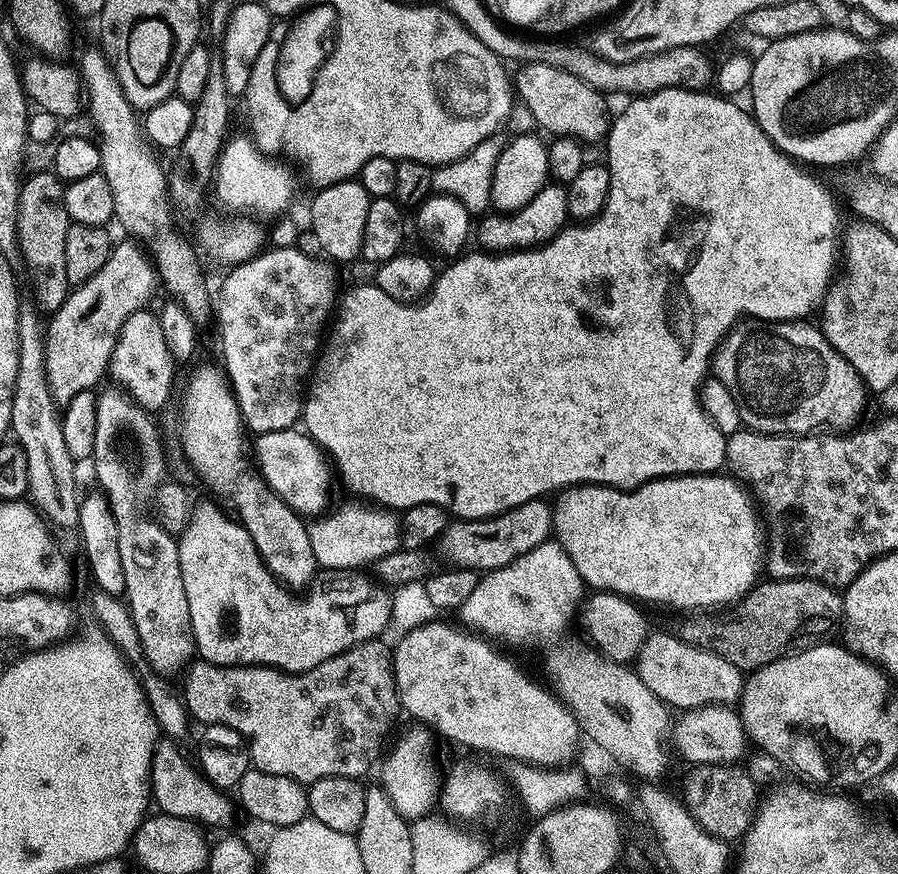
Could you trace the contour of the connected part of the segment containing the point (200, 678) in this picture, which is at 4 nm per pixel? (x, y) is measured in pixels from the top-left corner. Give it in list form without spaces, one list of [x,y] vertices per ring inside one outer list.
[[[377,638],[367,640],[342,654],[334,654],[334,658],[326,658],[318,666],[314,666],[309,672],[281,672],[278,668],[269,668],[267,666],[222,666],[221,664],[205,664],[196,662],[187,669],[184,680],[184,692],[182,699],[190,713],[193,721],[201,720],[201,725],[221,724],[230,726],[242,734],[248,746],[248,755],[250,757],[251,767],[262,770],[266,774],[282,774],[294,778],[299,784],[305,786],[318,782],[327,776],[351,776],[353,778],[364,778],[364,775],[372,768],[372,763],[379,761],[382,756],[380,747],[384,744],[384,739],[388,736],[388,731],[392,728],[392,723],[396,720],[396,715],[401,715],[400,692],[396,689],[396,675],[392,665],[393,649],[384,645],[383,639]]]

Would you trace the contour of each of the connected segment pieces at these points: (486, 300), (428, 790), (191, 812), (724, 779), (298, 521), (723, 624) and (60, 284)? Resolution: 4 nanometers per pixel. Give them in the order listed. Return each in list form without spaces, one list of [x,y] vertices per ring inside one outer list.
[[[667,88],[667,89],[666,89],[666,90],[658,90],[658,91],[657,91],[657,92],[653,92],[653,93],[652,93],[652,95],[651,95],[651,96],[638,96],[638,97],[635,97],[635,98],[632,98],[632,99],[629,99],[629,100],[628,100],[628,101],[627,101],[627,102],[628,102],[628,103],[629,103],[629,104],[628,104],[628,105],[626,105],[626,106],[625,106],[625,108],[624,108],[624,109],[622,109],[622,110],[621,110],[621,112],[620,112],[620,113],[618,113],[618,114],[617,114],[617,116],[616,116],[616,113],[615,113],[615,116],[614,116],[614,119],[613,119],[613,120],[612,120],[612,121],[611,121],[611,124],[610,124],[610,127],[609,127],[609,130],[608,130],[608,134],[607,134],[607,137],[606,137],[606,145],[607,145],[607,144],[608,144],[608,157],[606,157],[606,163],[607,163],[607,166],[608,166],[608,173],[609,173],[609,174],[610,174],[610,190],[609,190],[609,191],[608,191],[608,197],[607,197],[607,198],[606,198],[606,202],[605,202],[605,203],[604,203],[604,209],[603,209],[603,210],[602,210],[602,211],[601,211],[601,212],[599,212],[599,213],[598,213],[598,214],[597,214],[597,215],[596,215],[596,216],[593,216],[593,217],[592,217],[592,219],[591,219],[591,220],[589,220],[589,221],[587,221],[587,222],[580,222],[580,223],[577,223],[577,224],[576,224],[576,225],[575,225],[575,226],[576,226],[576,227],[577,227],[577,228],[572,228],[572,227],[573,227],[573,226],[566,226],[566,227],[564,227],[564,229],[563,229],[563,230],[562,230],[562,231],[560,231],[560,233],[558,233],[558,234],[557,234],[557,235],[556,235],[556,236],[555,236],[555,238],[553,238],[553,240],[549,240],[549,241],[548,241],[548,243],[547,243],[547,244],[542,244],[542,245],[540,245],[540,247],[538,247],[538,248],[530,248],[530,249],[527,249],[527,250],[521,250],[521,251],[518,251],[518,252],[506,252],[506,253],[503,253],[503,254],[485,254],[485,253],[484,253],[484,252],[483,252],[483,251],[480,251],[480,250],[476,250],[476,253],[474,253],[474,254],[473,254],[473,256],[468,256],[468,255],[469,255],[469,254],[464,254],[464,255],[461,255],[461,256],[460,256],[460,257],[459,257],[459,258],[456,258],[456,259],[453,259],[453,260],[452,260],[452,261],[451,261],[451,263],[449,263],[449,264],[452,264],[452,265],[450,265],[450,266],[449,266],[449,268],[448,268],[448,269],[446,269],[446,270],[445,270],[445,272],[444,272],[444,269],[443,269],[443,271],[441,271],[441,272],[440,272],[440,273],[439,273],[439,275],[437,275],[437,278],[436,278],[436,282],[435,282],[435,284],[433,284],[433,286],[432,286],[432,290],[431,290],[431,292],[429,292],[429,293],[428,293],[428,295],[427,295],[427,297],[426,297],[426,299],[425,299],[425,300],[424,300],[424,301],[423,301],[423,302],[417,302],[417,303],[414,303],[414,304],[403,304],[403,303],[402,303],[402,302],[398,302],[398,301],[397,301],[397,300],[395,300],[395,299],[394,299],[394,298],[390,298],[390,294],[386,294],[386,293],[385,293],[385,292],[383,292],[383,290],[382,290],[382,289],[381,289],[381,288],[377,288],[377,287],[376,287],[376,285],[375,285],[375,283],[372,283],[372,282],[368,282],[368,284],[360,284],[360,285],[358,285],[358,286],[357,286],[357,288],[352,288],[352,289],[350,289],[350,290],[349,290],[349,292],[348,292],[348,293],[346,293],[346,294],[345,294],[345,296],[344,296],[344,293],[343,293],[343,295],[341,295],[341,296],[340,296],[340,297],[339,297],[339,300],[338,300],[338,311],[337,311],[337,312],[336,312],[336,313],[335,313],[335,316],[334,316],[334,319],[333,319],[333,320],[332,320],[332,321],[331,321],[331,324],[330,324],[330,331],[329,331],[329,332],[328,332],[328,333],[327,333],[327,336],[326,336],[326,346],[324,346],[324,347],[321,347],[321,349],[320,349],[320,351],[319,351],[319,353],[318,353],[318,359],[317,359],[317,361],[316,361],[316,363],[315,363],[315,365],[314,365],[314,367],[313,367],[313,369],[312,369],[312,375],[311,375],[311,377],[310,377],[310,383],[309,383],[309,384],[308,384],[308,385],[307,385],[307,388],[306,388],[306,399],[305,399],[305,402],[304,402],[304,410],[303,410],[303,413],[302,413],[302,428],[303,428],[303,431],[305,431],[305,432],[307,432],[307,433],[308,433],[308,435],[309,435],[309,436],[311,436],[311,437],[312,437],[312,439],[313,439],[313,440],[315,440],[315,441],[316,441],[316,443],[317,443],[317,444],[319,444],[319,445],[320,445],[320,447],[321,447],[321,448],[323,448],[323,449],[325,449],[325,450],[326,450],[326,452],[327,452],[327,455],[328,455],[328,456],[329,456],[329,457],[330,457],[330,460],[331,460],[331,463],[332,463],[332,464],[333,464],[333,465],[334,465],[334,468],[335,468],[335,471],[336,471],[336,472],[337,472],[337,473],[338,473],[338,476],[339,476],[339,479],[340,479],[340,476],[341,476],[341,478],[342,478],[342,479],[344,479],[344,480],[345,480],[345,482],[346,482],[346,483],[348,483],[348,484],[349,484],[349,486],[350,486],[350,487],[352,487],[352,488],[353,488],[353,490],[354,490],[354,491],[356,491],[356,492],[357,492],[357,494],[358,494],[358,495],[360,495],[360,496],[357,496],[357,497],[360,497],[360,498],[367,498],[367,499],[368,499],[368,500],[369,500],[369,501],[372,501],[372,502],[375,502],[375,503],[376,503],[376,504],[377,504],[377,505],[380,505],[380,506],[383,506],[383,507],[385,507],[385,508],[387,508],[387,509],[389,509],[389,510],[403,510],[403,509],[405,509],[405,508],[409,508],[409,507],[410,507],[410,506],[422,506],[422,505],[423,505],[423,504],[437,504],[437,505],[438,505],[438,506],[442,506],[442,507],[443,507],[443,508],[445,508],[445,510],[446,510],[446,511],[447,511],[447,512],[448,512],[448,513],[450,513],[450,514],[451,514],[451,515],[452,515],[452,516],[453,516],[453,517],[455,517],[455,519],[458,519],[458,520],[481,520],[481,519],[482,519],[482,518],[490,518],[490,517],[491,517],[491,516],[497,516],[497,515],[498,515],[498,514],[502,514],[502,513],[503,513],[503,512],[505,512],[505,511],[506,511],[506,510],[510,510],[510,509],[511,509],[511,508],[513,508],[513,507],[514,507],[514,506],[522,506],[522,502],[530,502],[530,501],[531,501],[531,500],[538,500],[538,499],[541,499],[541,498],[544,498],[544,497],[547,497],[547,496],[548,496],[548,495],[549,495],[549,494],[548,494],[548,493],[547,493],[547,492],[552,492],[552,493],[551,493],[551,494],[556,494],[556,493],[559,493],[559,492],[560,492],[560,491],[561,491],[561,490],[563,490],[563,489],[566,489],[566,488],[571,488],[571,487],[573,487],[573,486],[575,486],[575,485],[578,485],[578,484],[605,484],[605,486],[607,486],[607,487],[608,487],[608,488],[623,488],[623,489],[625,489],[625,490],[631,490],[631,489],[633,489],[633,488],[638,488],[638,487],[640,487],[640,485],[642,485],[642,484],[648,484],[648,483],[650,483],[650,482],[651,482],[651,481],[652,481],[652,480],[662,480],[662,479],[664,479],[664,477],[666,477],[666,476],[695,476],[695,475],[697,475],[697,474],[716,474],[716,473],[719,473],[719,472],[720,472],[720,471],[721,471],[721,469],[723,469],[723,468],[724,468],[724,467],[725,467],[725,463],[724,463],[724,459],[725,459],[725,458],[726,458],[726,442],[727,442],[727,441],[728,441],[728,437],[726,437],[726,436],[723,436],[723,434],[721,434],[721,432],[719,432],[719,430],[718,430],[718,429],[716,429],[716,427],[715,427],[715,426],[714,426],[714,422],[710,422],[710,418],[709,418],[709,417],[708,417],[708,415],[707,415],[707,414],[705,414],[705,413],[704,413],[704,411],[703,411],[703,410],[702,410],[702,409],[701,409],[701,407],[700,407],[700,401],[699,401],[699,399],[698,399],[698,391],[699,391],[699,390],[700,390],[700,388],[701,388],[701,386],[702,386],[702,385],[703,385],[703,383],[704,383],[704,381],[705,381],[705,379],[706,379],[706,377],[707,377],[707,376],[708,376],[708,375],[709,375],[709,372],[710,372],[710,359],[711,359],[711,358],[712,358],[712,356],[713,356],[713,354],[714,354],[714,351],[715,351],[715,349],[716,349],[716,347],[717,347],[717,345],[718,345],[718,344],[719,344],[719,342],[720,342],[720,340],[722,340],[722,339],[723,339],[723,338],[724,338],[724,337],[725,337],[725,336],[726,336],[726,335],[727,335],[727,334],[728,334],[728,333],[729,333],[729,332],[730,332],[730,331],[731,331],[731,328],[732,328],[732,325],[733,325],[733,324],[734,324],[734,323],[735,323],[735,322],[736,322],[736,321],[739,321],[739,320],[740,320],[740,319],[741,319],[741,318],[751,318],[751,319],[753,319],[753,320],[790,320],[790,321],[794,321],[794,320],[804,320],[804,319],[805,319],[805,318],[808,318],[808,317],[811,317],[811,316],[808,316],[808,315],[810,315],[810,314],[811,314],[811,312],[812,312],[812,311],[814,311],[814,310],[815,310],[815,308],[816,308],[816,311],[817,311],[817,309],[819,309],[819,308],[820,308],[820,307],[821,307],[821,304],[822,304],[822,301],[823,301],[823,299],[824,299],[824,297],[825,297],[825,295],[826,295],[826,293],[827,293],[827,290],[828,290],[828,286],[829,286],[829,283],[830,283],[830,281],[831,281],[831,280],[832,280],[832,279],[833,279],[833,276],[834,276],[834,268],[833,268],[833,272],[832,272],[832,262],[833,262],[833,260],[834,260],[834,248],[835,248],[835,246],[836,246],[836,249],[837,249],[837,246],[838,246],[838,240],[837,240],[837,236],[838,236],[838,228],[837,228],[837,232],[836,232],[836,204],[835,204],[835,202],[834,202],[834,201],[832,201],[832,196],[831,196],[831,194],[830,194],[830,193],[828,193],[828,192],[827,192],[827,190],[826,190],[826,189],[824,189],[824,188],[823,188],[823,186],[822,186],[822,185],[820,185],[820,184],[819,184],[819,182],[818,182],[818,181],[816,181],[816,180],[815,180],[815,178],[814,178],[814,177],[812,177],[812,176],[811,176],[811,174],[810,174],[810,173],[808,173],[808,172],[803,172],[803,170],[804,170],[804,171],[808,171],[808,170],[805,170],[805,169],[804,169],[804,168],[803,168],[803,167],[801,167],[801,165],[800,165],[800,164],[799,164],[799,163],[797,163],[797,161],[795,161],[795,160],[793,160],[793,159],[792,159],[792,157],[790,157],[790,156],[788,156],[788,155],[787,155],[787,154],[785,154],[785,153],[784,153],[784,152],[782,152],[782,151],[780,151],[780,149],[779,149],[779,148],[776,148],[776,147],[775,147],[775,146],[774,146],[774,145],[773,145],[773,144],[772,144],[772,140],[771,140],[771,138],[770,138],[770,137],[769,137],[769,136],[768,136],[768,135],[766,135],[766,134],[765,134],[765,133],[764,133],[764,132],[763,132],[763,130],[761,130],[761,129],[760,129],[760,127],[758,127],[758,126],[757,126],[757,124],[756,124],[756,118],[755,118],[755,116],[753,116],[753,115],[752,115],[752,113],[751,113],[751,111],[748,111],[748,110],[745,110],[745,109],[744,109],[744,112],[743,112],[743,110],[742,110],[742,109],[740,109],[740,108],[739,108],[739,106],[738,106],[738,105],[736,105],[736,104],[735,104],[735,102],[734,102],[734,101],[732,101],[732,100],[735,100],[735,99],[732,99],[732,98],[725,98],[725,97],[724,97],[724,96],[723,96],[723,95],[720,95],[720,94],[715,94],[715,95],[716,95],[716,96],[711,96],[711,94],[710,94],[710,93],[711,93],[711,91],[708,91],[708,90],[705,90],[705,91],[703,91],[703,92],[694,92],[694,91],[691,91],[691,90],[689,90],[689,89],[686,89],[686,88]]]
[[[420,724],[412,727],[397,740],[390,754],[385,755],[379,780],[391,804],[409,822],[429,815],[435,809],[442,791],[442,774],[440,776],[436,764],[433,733]]]
[[[161,738],[156,741],[156,749],[152,755],[152,765],[150,766],[150,778],[152,779],[152,800],[155,807],[160,812],[166,814],[174,814],[178,818],[190,818],[196,821],[201,826],[207,826],[212,828],[224,828],[220,830],[228,830],[232,824],[232,819],[235,818],[236,812],[238,813],[237,805],[234,803],[227,791],[223,788],[215,788],[208,779],[200,771],[199,767],[195,763],[192,764],[184,757],[184,752],[179,748],[177,741],[172,738]]]
[[[697,764],[691,771],[684,780],[682,799],[694,822],[714,838],[739,841],[752,824],[758,806],[755,782],[736,764]]]
[[[212,364],[202,365],[189,378],[184,405],[180,408],[180,444],[184,447],[184,456],[200,475],[201,482],[221,496],[219,499],[250,534],[272,575],[289,589],[303,589],[311,584],[318,571],[314,546],[310,546],[309,525],[305,517],[282,502],[282,498],[274,494],[260,477],[253,457],[244,453],[244,436],[244,419],[227,372],[217,365],[216,368]]]
[[[771,578],[757,583],[735,604],[723,610],[700,610],[688,614],[680,624],[678,635],[690,646],[708,648],[714,654],[726,658],[726,662],[734,662],[734,666],[745,674],[758,671],[770,662],[780,660],[783,656],[798,652],[802,648],[812,647],[814,642],[825,639],[832,624],[839,625],[844,619],[844,597],[837,589],[817,580],[773,580]]]
[[[33,172],[21,183],[18,198],[18,230],[20,260],[32,283],[32,296],[41,313],[56,312],[66,302],[70,285],[66,278],[66,230],[70,223],[64,205],[65,181],[55,172]]]

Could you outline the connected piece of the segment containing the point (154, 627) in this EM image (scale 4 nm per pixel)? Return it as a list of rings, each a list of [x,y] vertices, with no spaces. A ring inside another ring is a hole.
[[[115,390],[116,392],[100,392],[96,401],[96,409],[98,410],[98,430],[95,431],[94,436],[94,450],[92,451],[92,458],[90,461],[91,467],[96,467],[96,480],[100,483],[99,491],[108,498],[108,505],[112,511],[112,517],[116,519],[118,526],[118,551],[122,557],[122,570],[126,574],[126,590],[124,596],[130,614],[134,618],[134,627],[138,629],[138,642],[142,642],[142,650],[144,651],[143,663],[149,664],[151,671],[161,678],[171,678],[170,676],[179,677],[193,663],[194,657],[197,655],[196,639],[194,638],[194,630],[190,622],[190,602],[186,602],[186,586],[182,586],[182,566],[178,562],[178,540],[171,532],[167,532],[165,528],[160,527],[155,519],[146,517],[140,513],[140,499],[144,495],[151,493],[165,479],[164,476],[164,444],[160,441],[160,432],[156,429],[153,413],[140,408],[131,400],[131,397],[122,390]]]

